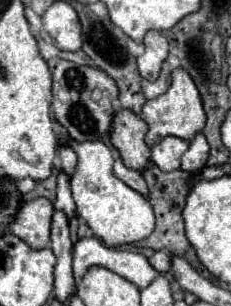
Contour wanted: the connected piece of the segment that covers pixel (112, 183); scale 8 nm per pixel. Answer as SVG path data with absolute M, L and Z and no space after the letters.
M101 141L73 143L73 149L79 155L79 163L71 179L71 191L77 203L79 217L91 227L95 237L99 237L107 247L129 245L149 237L155 229L153 207L149 205L147 197L139 195L135 189L127 187L121 179L113 175L111 149Z

